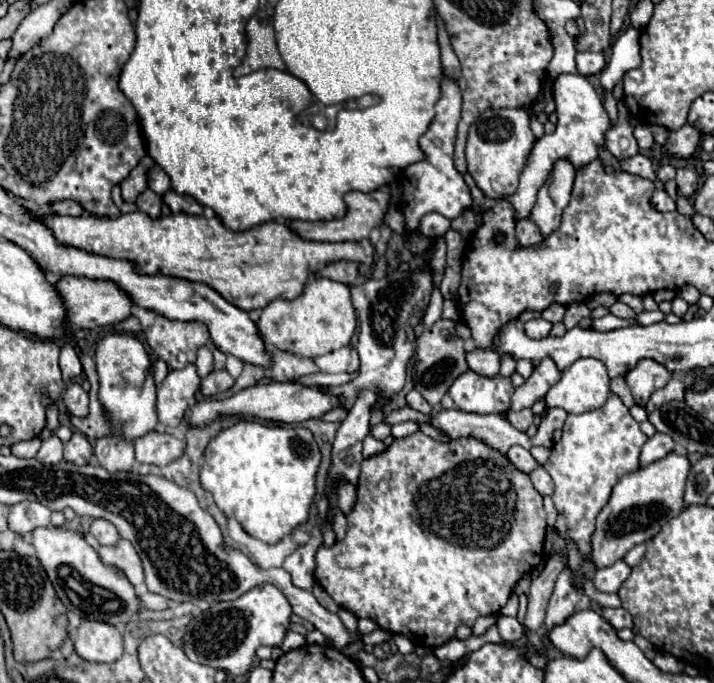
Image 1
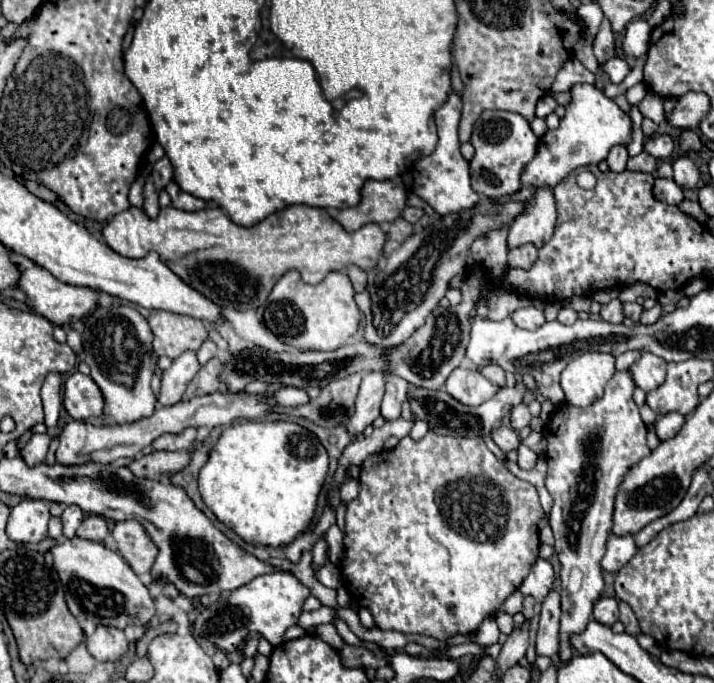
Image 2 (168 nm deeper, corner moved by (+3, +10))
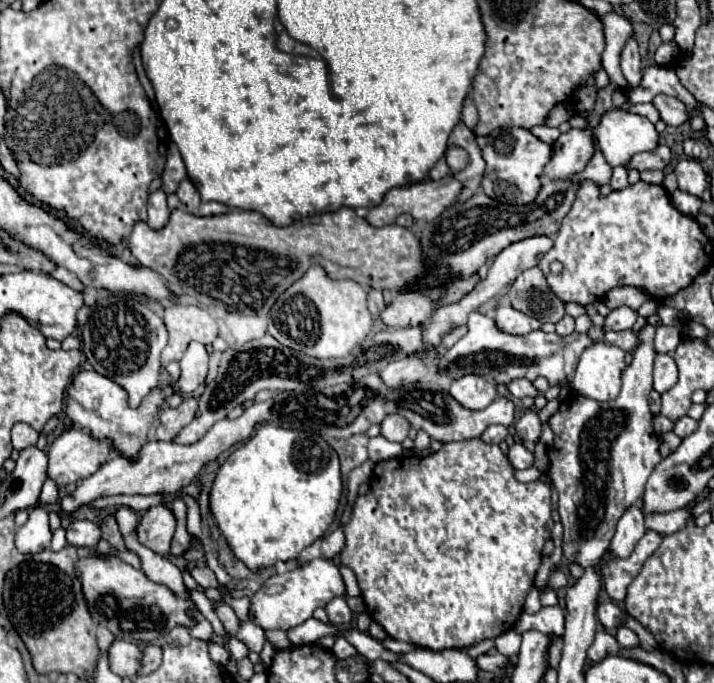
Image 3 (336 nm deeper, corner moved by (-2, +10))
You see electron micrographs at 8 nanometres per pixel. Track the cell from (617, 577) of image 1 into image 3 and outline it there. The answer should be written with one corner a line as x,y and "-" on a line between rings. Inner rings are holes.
636,505
628,507
616,525
616,533
614,533
614,539
610,545
610,553
618,555
622,559
628,557
644,533
646,533
646,527
644,527
642,509

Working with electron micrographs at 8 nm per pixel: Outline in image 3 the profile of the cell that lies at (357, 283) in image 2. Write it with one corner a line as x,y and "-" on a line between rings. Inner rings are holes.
370,289
370,291
368,291
368,309
370,309
370,313
372,313
374,317
378,317
384,307
386,307
386,301
384,301
382,291

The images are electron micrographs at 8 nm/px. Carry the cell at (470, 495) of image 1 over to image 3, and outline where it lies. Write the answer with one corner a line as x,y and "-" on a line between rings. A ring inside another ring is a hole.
480,439
444,443
440,451
426,457
398,457
398,459
380,461
374,465
372,477
370,477
370,493
356,497
352,505
350,521
344,525
346,545
340,551
340,563
354,571
368,615
376,623
380,623
392,639
406,641
430,651
462,649
484,639
496,639
504,631
514,629
524,607
524,597
534,585
534,577
542,561
542,547
548,539
552,539
550,535
552,527
554,527
554,521
552,521
552,507
550,507
550,487
544,481
520,483
514,477
514,467
508,463
506,455
500,451
498,445
488,445

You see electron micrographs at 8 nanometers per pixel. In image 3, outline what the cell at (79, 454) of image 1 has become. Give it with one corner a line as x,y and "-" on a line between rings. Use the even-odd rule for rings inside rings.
70,429
50,445
46,477
56,481
58,487
74,485
106,463
106,457
112,451
108,441
98,441
80,429

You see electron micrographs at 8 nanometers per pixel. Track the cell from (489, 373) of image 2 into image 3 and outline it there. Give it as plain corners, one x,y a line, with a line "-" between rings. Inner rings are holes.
518,379
518,381
512,381
510,385
506,385
508,387
508,391
514,395
514,397
518,397
518,399
524,399
524,397
536,397
536,395
540,395
538,393
538,389
528,381
528,379

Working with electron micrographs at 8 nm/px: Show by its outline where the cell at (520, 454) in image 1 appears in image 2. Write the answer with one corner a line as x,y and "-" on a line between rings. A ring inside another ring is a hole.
497,427
497,429
491,431
491,437
497,443
497,447
505,453
507,451
517,451
519,445
521,445
521,439
519,439
517,431
513,431
511,427

